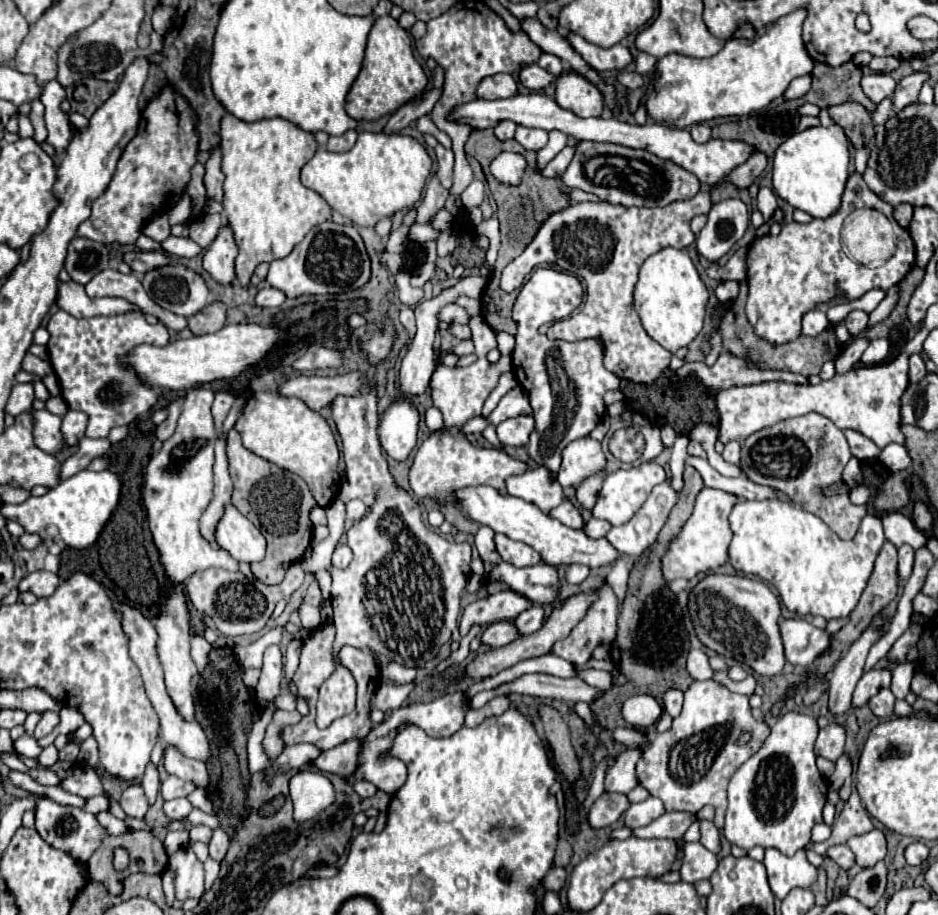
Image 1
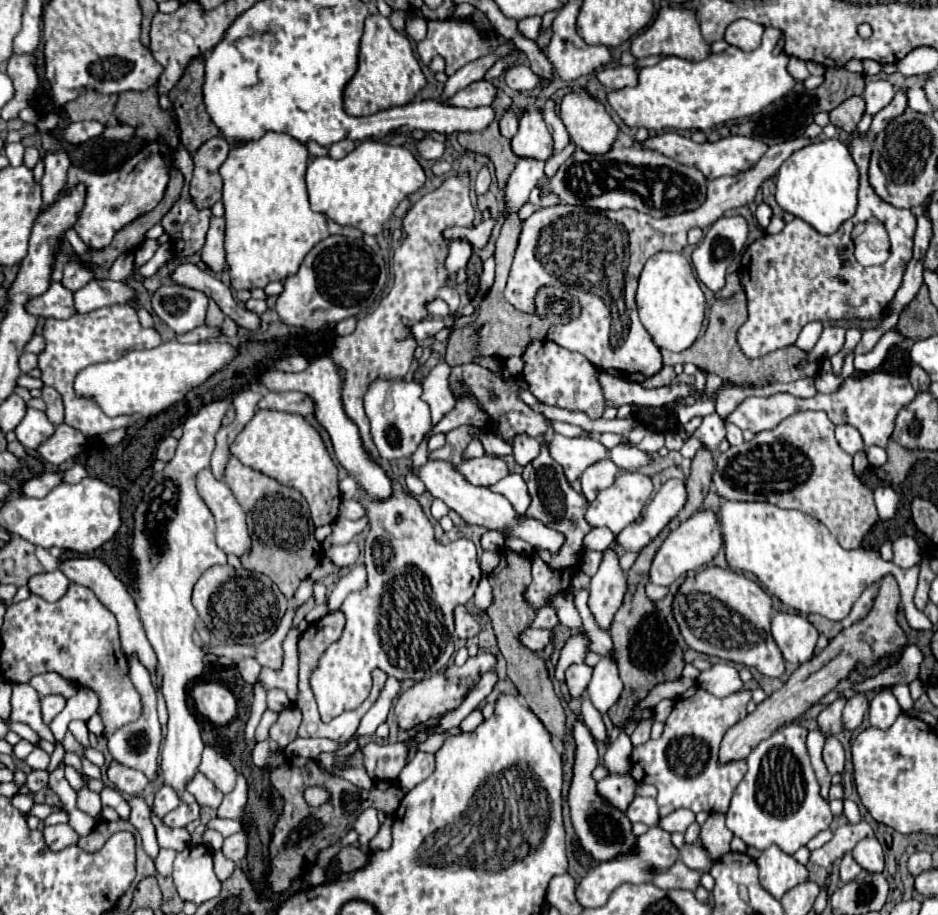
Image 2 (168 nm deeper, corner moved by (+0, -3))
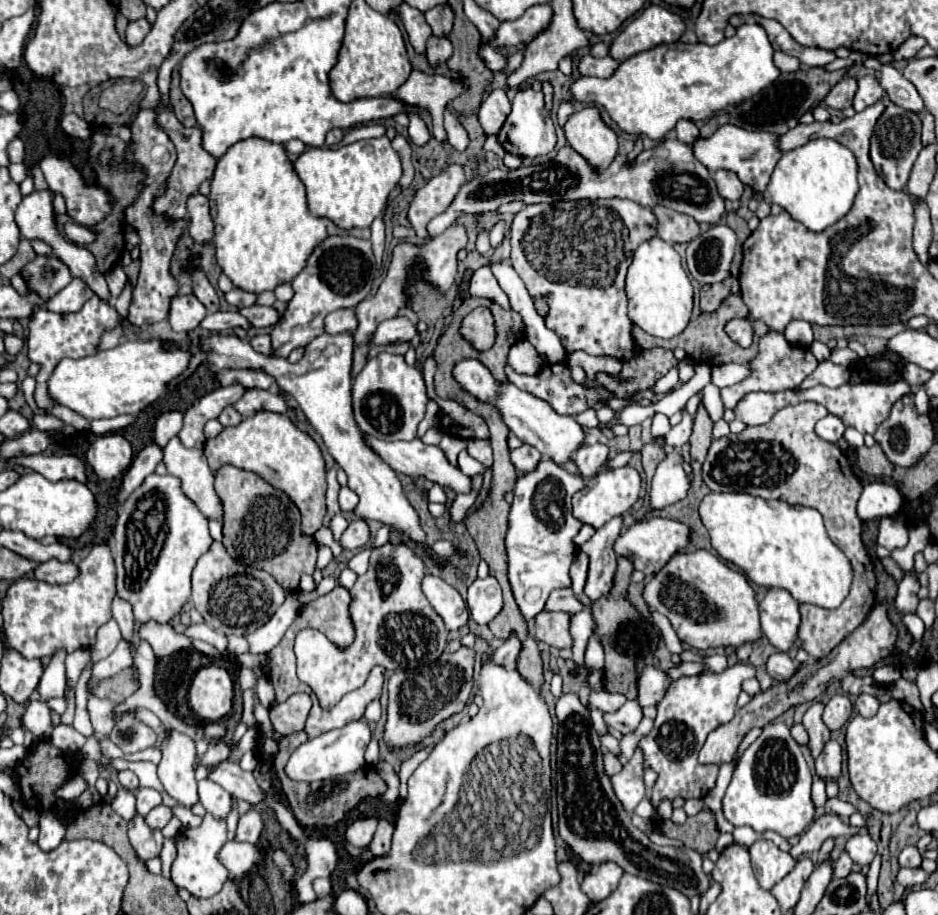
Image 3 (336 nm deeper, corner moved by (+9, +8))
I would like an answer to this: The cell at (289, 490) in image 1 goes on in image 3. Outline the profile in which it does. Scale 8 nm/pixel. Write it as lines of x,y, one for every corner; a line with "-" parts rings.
223,466
215,476
215,492
223,506
223,544
235,562
269,572
287,592
299,588
301,574
313,574
317,544
301,534
301,514
289,496
253,472

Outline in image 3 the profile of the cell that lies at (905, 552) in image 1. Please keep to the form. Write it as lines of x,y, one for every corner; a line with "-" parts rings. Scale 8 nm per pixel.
881,518
879,522
879,536
877,536
877,544
885,546
887,550
895,550
895,548
903,548
909,540
909,526
903,518

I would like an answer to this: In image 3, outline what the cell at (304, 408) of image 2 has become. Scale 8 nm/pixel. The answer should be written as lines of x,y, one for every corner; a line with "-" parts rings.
247,390
245,396
233,406
241,416
253,416
255,412
267,410
267,412
277,412
285,414
287,412
287,402
273,390

